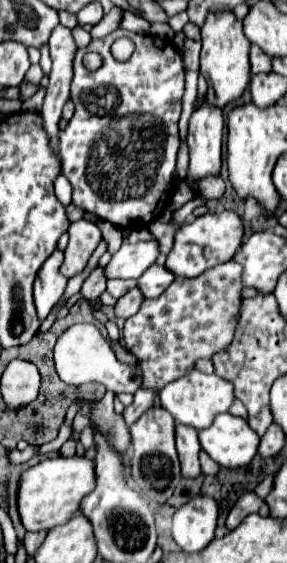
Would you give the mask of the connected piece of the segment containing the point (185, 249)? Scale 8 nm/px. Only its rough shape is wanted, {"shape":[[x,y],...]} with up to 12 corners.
{"shape":[[206,213],[174,235],[166,267],[196,277],[234,257],[242,219]]}

